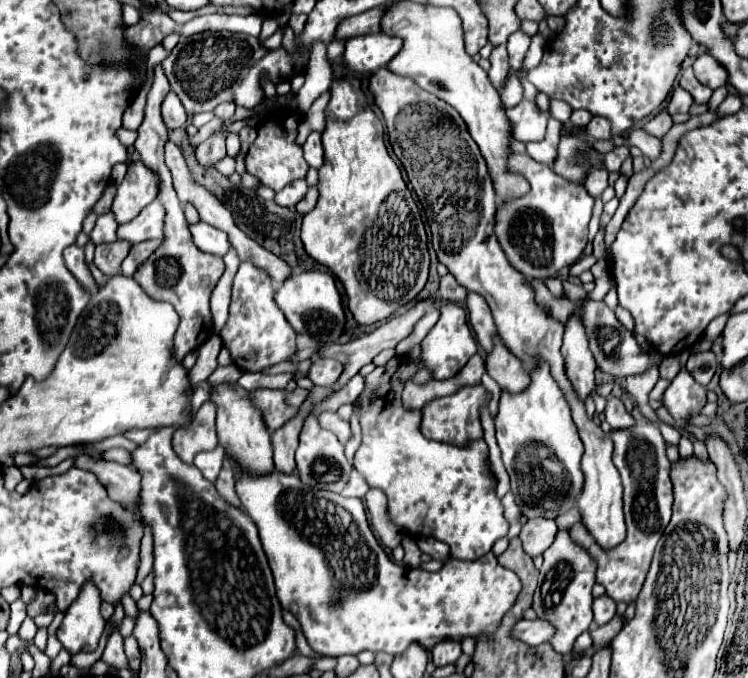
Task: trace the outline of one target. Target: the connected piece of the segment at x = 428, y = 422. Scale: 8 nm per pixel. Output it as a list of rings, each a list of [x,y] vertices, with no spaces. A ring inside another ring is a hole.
[[[481,384],[479,386],[463,386],[451,396],[441,396],[433,398],[421,408],[421,434],[425,438],[453,444],[453,446],[467,446],[473,440],[483,438],[483,426],[481,426],[481,408],[489,406],[491,402],[491,392],[485,390]]]

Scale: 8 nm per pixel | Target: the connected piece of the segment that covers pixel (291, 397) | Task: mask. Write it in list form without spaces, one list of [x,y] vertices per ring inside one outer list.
[[[295,388],[293,392],[287,392],[287,396],[285,396],[285,400],[287,400],[287,404],[291,404],[291,406],[295,406],[295,408],[299,408],[299,406],[303,404],[303,400],[305,400],[305,396],[307,396],[307,392],[309,392],[309,390],[303,390],[303,388]]]

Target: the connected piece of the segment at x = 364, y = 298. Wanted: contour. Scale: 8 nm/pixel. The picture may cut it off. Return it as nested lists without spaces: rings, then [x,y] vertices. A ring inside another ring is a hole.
[[[335,82],[331,86],[331,100],[325,114],[327,128],[321,134],[325,148],[325,164],[323,168],[319,168],[319,200],[315,208],[303,216],[301,242],[305,246],[305,252],[313,260],[327,266],[339,278],[347,294],[347,308],[357,320],[357,324],[371,326],[389,318],[395,310],[399,310],[399,306],[411,302],[427,284],[427,234],[413,192],[405,184],[399,166],[393,162],[385,148],[383,124],[367,104],[359,82]]]

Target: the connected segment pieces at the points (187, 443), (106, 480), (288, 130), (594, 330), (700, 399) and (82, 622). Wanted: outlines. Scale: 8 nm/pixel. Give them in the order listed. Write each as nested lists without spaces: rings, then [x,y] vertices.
[[[205,402],[197,410],[191,426],[175,430],[173,448],[183,462],[191,464],[197,452],[213,450],[219,444],[215,424],[216,409],[213,402]]]
[[[79,454],[75,458],[75,466],[87,472],[95,472],[95,476],[99,478],[99,482],[103,482],[113,500],[125,504],[131,510],[139,510],[141,476],[135,470],[117,462],[95,460],[89,454]]]
[[[289,108],[281,110],[277,114],[271,114],[269,124],[257,126],[257,138],[249,148],[249,154],[245,160],[247,172],[253,174],[255,178],[259,178],[265,186],[273,188],[275,192],[279,192],[287,184],[291,184],[295,180],[303,180],[307,176],[309,164],[303,158],[303,148],[295,142],[299,122],[301,122],[301,114],[295,110],[289,110]]]
[[[591,298],[583,300],[583,326],[587,328],[587,338],[589,338],[589,350],[595,356],[597,368],[617,376],[617,378],[627,378],[631,374],[641,374],[645,372],[651,364],[661,362],[661,354],[651,350],[649,356],[641,352],[635,336],[617,320],[615,312],[605,304],[605,302],[595,302]]]
[[[685,368],[671,380],[661,398],[661,404],[669,410],[673,420],[683,426],[689,426],[689,418],[697,416],[705,402],[705,386],[701,386]]]
[[[87,582],[77,600],[67,608],[57,638],[63,644],[63,648],[71,652],[71,656],[81,652],[83,648],[99,646],[99,640],[107,624],[99,612],[99,604],[99,590],[91,582]]]

